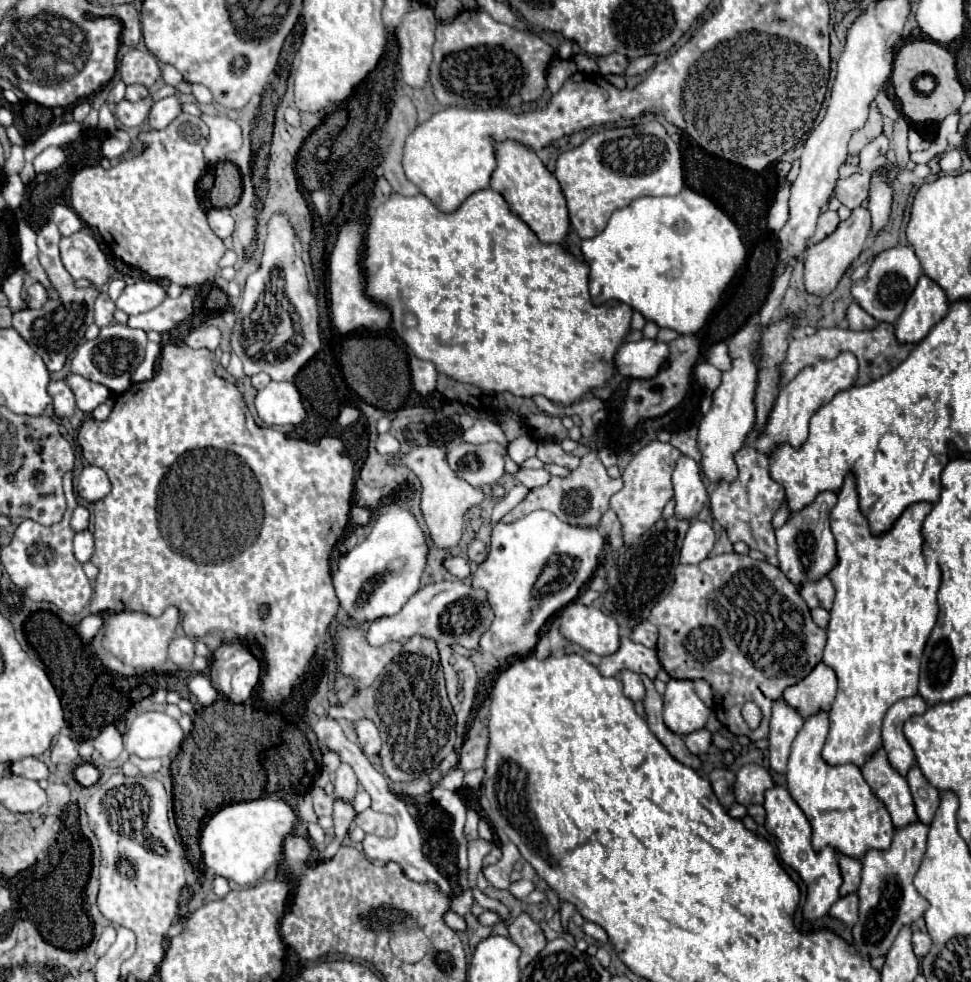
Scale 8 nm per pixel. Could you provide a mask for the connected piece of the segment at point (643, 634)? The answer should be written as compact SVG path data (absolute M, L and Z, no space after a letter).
M641 622L629 636L633 642L639 642L647 648L655 648L657 644L657 628L651 622Z

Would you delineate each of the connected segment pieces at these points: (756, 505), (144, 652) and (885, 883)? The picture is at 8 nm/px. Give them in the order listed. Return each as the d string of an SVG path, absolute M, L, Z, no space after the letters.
M743 446L735 452L735 464L739 468L739 476L733 482L719 482L709 498L711 512L715 520L725 528L731 542L745 542L749 548L757 548L767 556L767 562L779 566L777 560L777 542L775 528L771 524L775 512L785 500L785 490L779 482L775 482L769 474L769 458L759 452L755 446Z
M169 606L159 618L153 618L143 612L117 612L109 614L105 618L105 636L103 636L103 648L109 650L113 656L117 656L121 662L133 668L157 668L167 660L167 646L175 634L179 622L177 608Z
M921 820L895 828L893 842L887 850L869 850L863 856L863 876L859 886L859 922L853 926L853 942L859 946L861 954L869 958L887 954L901 926L913 924L927 910L929 902L913 886L919 858L923 858L927 832L929 824L923 824Z

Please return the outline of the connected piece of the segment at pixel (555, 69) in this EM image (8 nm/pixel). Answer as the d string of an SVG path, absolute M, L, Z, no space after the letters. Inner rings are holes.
M561 60L557 64L551 64L549 68L549 74L547 74L547 84L549 84L549 90L555 94L561 90L563 82L577 72L577 66L573 60Z

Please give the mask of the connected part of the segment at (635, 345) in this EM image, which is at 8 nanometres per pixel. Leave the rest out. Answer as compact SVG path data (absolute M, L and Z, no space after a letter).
M641 338L639 342L627 342L615 356L619 374L627 378L653 378L661 364L669 356L669 344L661 340Z

